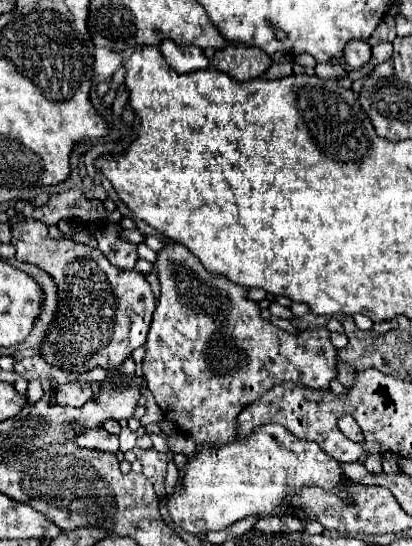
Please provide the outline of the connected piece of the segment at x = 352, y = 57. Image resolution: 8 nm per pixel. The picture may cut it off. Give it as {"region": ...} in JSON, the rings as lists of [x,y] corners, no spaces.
{"region":[[[351,40],[343,50],[343,60],[349,70],[359,70],[371,58],[371,46],[363,40]]]}

